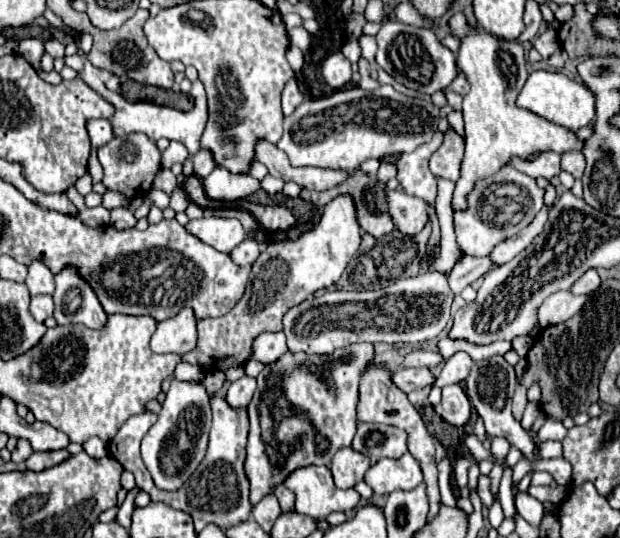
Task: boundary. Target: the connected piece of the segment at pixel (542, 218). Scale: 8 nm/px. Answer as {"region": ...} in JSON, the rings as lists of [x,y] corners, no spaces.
{"region":[[[544,207],[544,209],[534,217],[534,221],[532,221],[528,227],[524,227],[524,229],[522,229],[520,233],[516,233],[516,235],[508,237],[504,243],[498,243],[498,245],[492,249],[492,253],[490,253],[490,261],[492,261],[494,265],[504,265],[504,263],[508,263],[510,259],[514,259],[520,251],[524,251],[524,249],[532,243],[532,239],[544,229],[548,211],[550,211],[550,209]]]}

